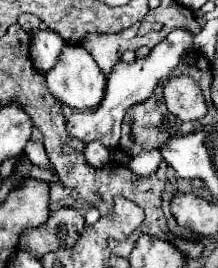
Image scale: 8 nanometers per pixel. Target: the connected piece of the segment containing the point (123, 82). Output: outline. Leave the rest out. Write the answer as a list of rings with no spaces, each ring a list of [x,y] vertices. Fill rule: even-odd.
[[[172,31],[162,43],[158,43],[148,57],[144,59],[136,59],[136,63],[124,63],[120,61],[118,65],[114,65],[112,73],[108,75],[108,87],[106,87],[106,97],[100,103],[100,107],[94,110],[86,110],[80,113],[74,113],[66,119],[66,131],[70,139],[78,139],[82,143],[90,143],[90,141],[100,141],[104,147],[108,147],[110,151],[114,151],[118,147],[120,141],[120,125],[124,119],[124,113],[128,107],[132,107],[134,103],[142,103],[144,99],[148,99],[156,87],[156,83],[160,79],[166,79],[174,67],[178,65],[180,57],[184,55],[184,51],[194,47],[192,41],[192,33],[188,31]]]

